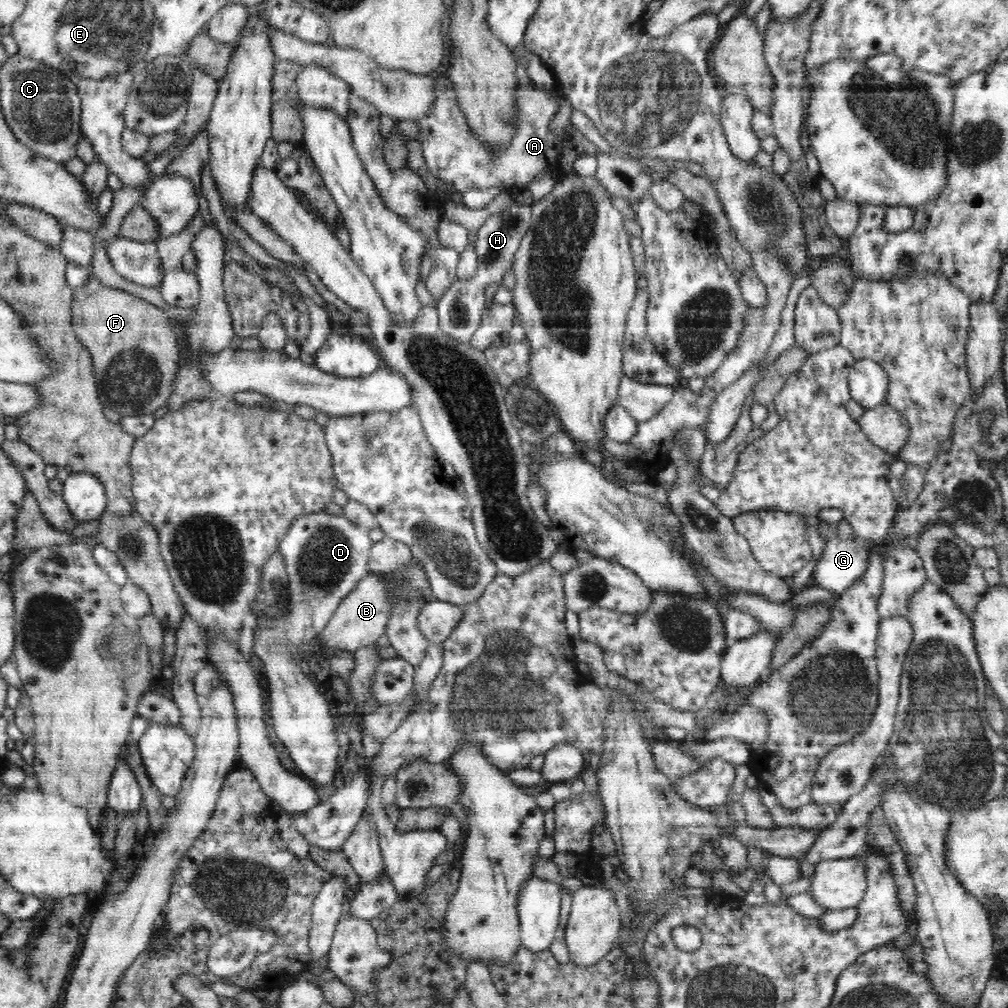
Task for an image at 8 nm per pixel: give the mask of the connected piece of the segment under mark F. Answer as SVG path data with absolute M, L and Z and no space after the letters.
M90 270L90 278L82 284L82 287L75 289L73 292L72 300L72 327L74 327L74 333L78 338L78 341L90 352L93 361L93 372L95 382L97 383L99 403L104 407L112 408L112 411L118 413L121 416L134 416L134 414L146 415L154 414L156 410L164 407L168 404L169 394L172 393L172 384L176 380L176 372L178 372L178 362L180 362L179 351L179 338L174 331L174 325L170 325L170 319L168 315L164 313L164 310L150 304L150 302L134 296L119 288L110 288L104 286L98 281L94 280L93 274Z

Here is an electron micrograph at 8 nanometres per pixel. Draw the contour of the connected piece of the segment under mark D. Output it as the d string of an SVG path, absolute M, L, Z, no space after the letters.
M324 511L298 515L279 544L288 573L288 610L268 621L258 619L255 628L253 654L262 660L267 675L272 726L300 774L312 784L332 783L338 770L340 747L328 702L312 679L301 671L298 662L302 662L310 640L320 636L342 599L369 571L369 554L374 542L368 532L345 515Z

